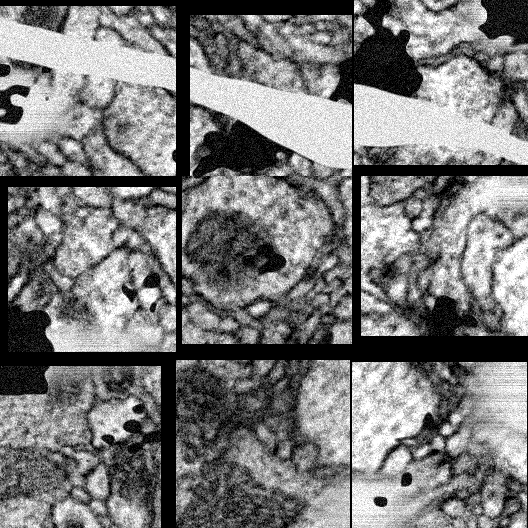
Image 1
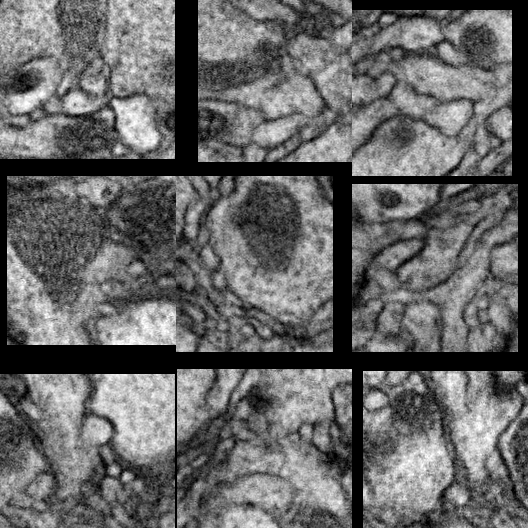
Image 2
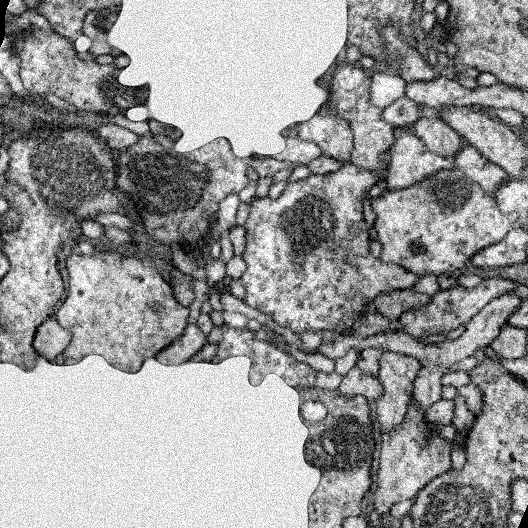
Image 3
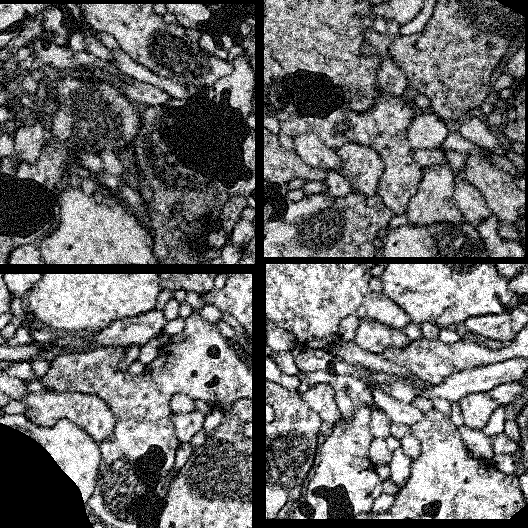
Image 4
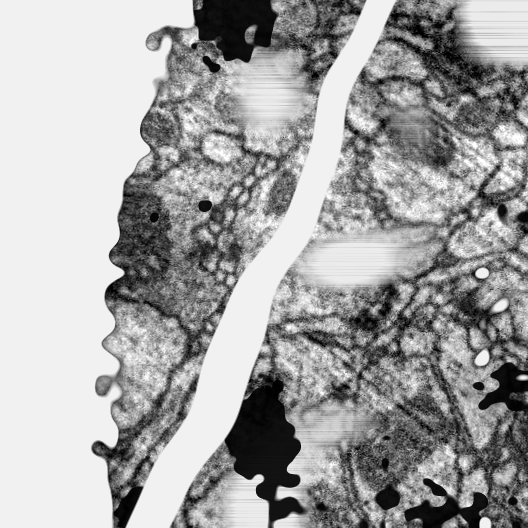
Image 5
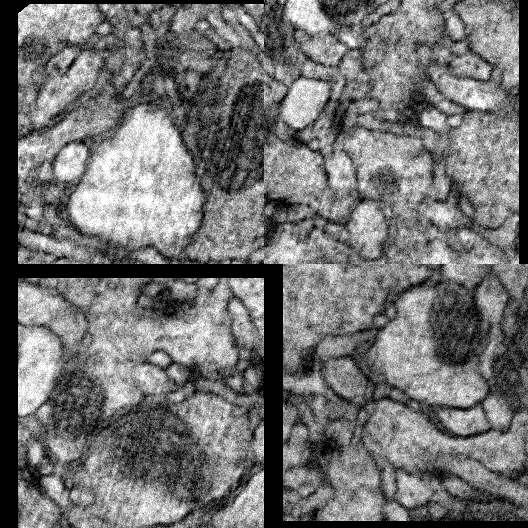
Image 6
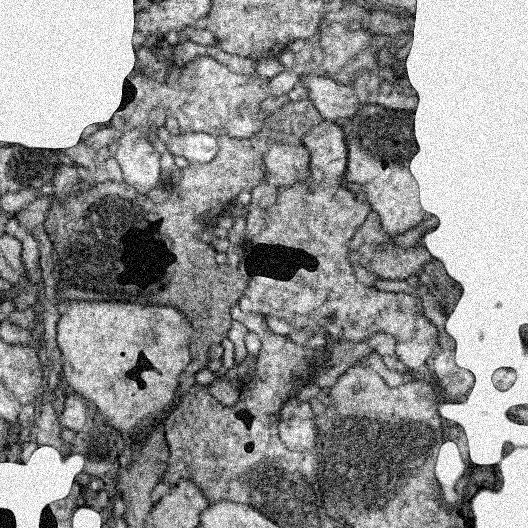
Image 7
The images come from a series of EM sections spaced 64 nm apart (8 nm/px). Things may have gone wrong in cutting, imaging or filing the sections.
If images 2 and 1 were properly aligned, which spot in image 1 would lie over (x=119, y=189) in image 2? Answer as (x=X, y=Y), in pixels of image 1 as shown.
(x=185, y=445)

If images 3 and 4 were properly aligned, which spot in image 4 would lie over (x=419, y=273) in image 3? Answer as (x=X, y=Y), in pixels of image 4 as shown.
(x=409, y=315)

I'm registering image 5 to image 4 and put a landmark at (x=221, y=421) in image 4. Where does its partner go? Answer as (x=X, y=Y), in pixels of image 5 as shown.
(x=356, y=403)

